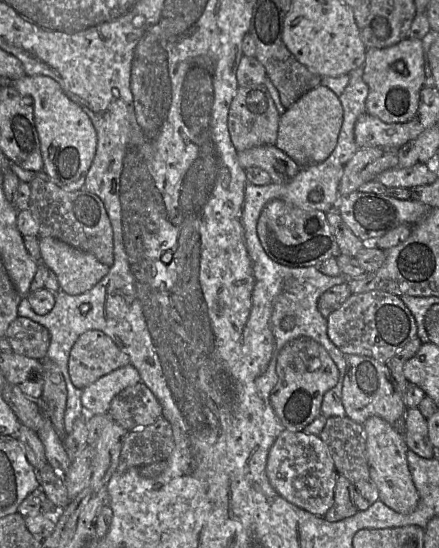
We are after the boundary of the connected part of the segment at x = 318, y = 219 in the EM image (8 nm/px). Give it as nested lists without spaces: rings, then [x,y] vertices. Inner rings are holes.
[[[273,199],[263,207],[257,222],[257,234],[267,255],[288,267],[316,268],[315,265],[324,260],[341,255],[326,213],[304,210],[280,199]]]

